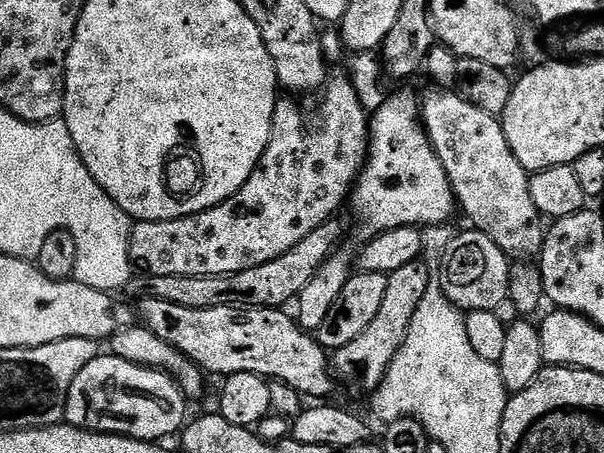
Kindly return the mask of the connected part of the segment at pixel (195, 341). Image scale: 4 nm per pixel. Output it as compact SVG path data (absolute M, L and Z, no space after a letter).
M146 297L138 303L137 315L142 326L173 345L204 373L212 371L218 377L257 373L287 383L304 397L323 395L331 387L328 352L314 334L304 331L292 316L290 319L286 310L274 307L189 309Z

